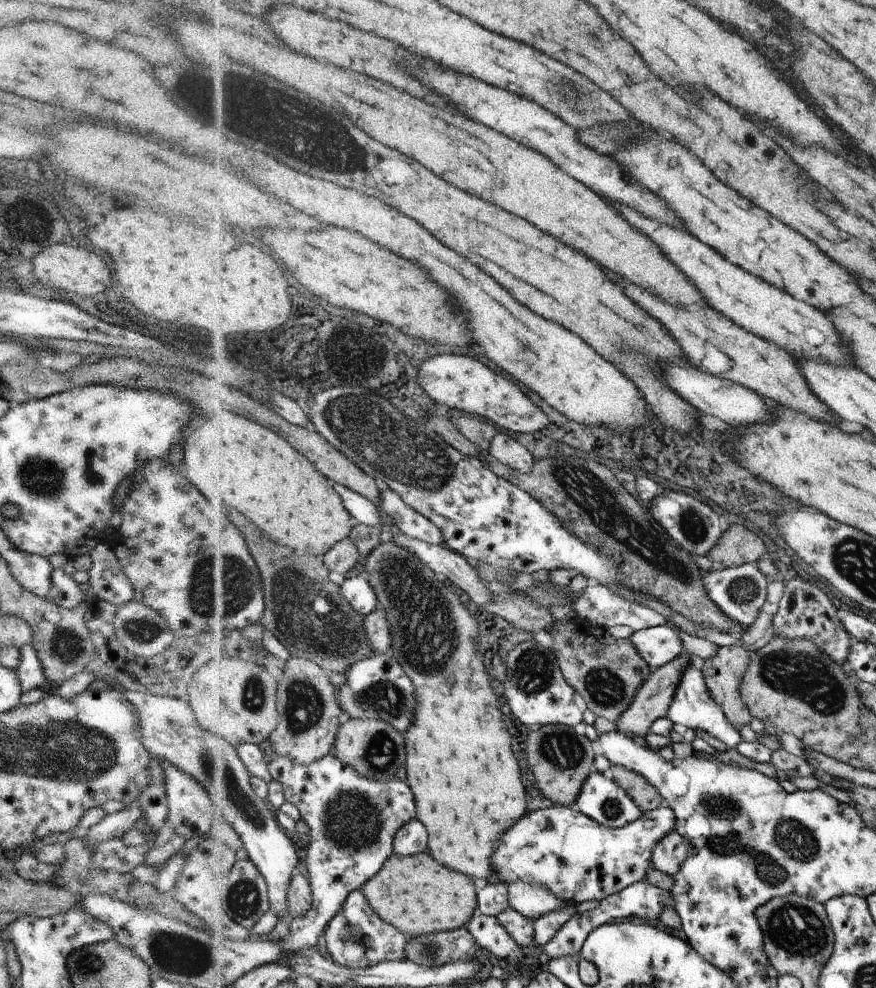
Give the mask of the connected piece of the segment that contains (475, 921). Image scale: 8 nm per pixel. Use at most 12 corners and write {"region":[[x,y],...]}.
{"region":[[476,912],[466,928],[477,946],[512,966],[522,948],[497,917]]}

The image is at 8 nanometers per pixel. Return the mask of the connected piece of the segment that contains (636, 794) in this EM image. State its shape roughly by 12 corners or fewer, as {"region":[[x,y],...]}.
{"region":[[611,765],[609,775],[643,812],[660,806],[661,793],[641,773]]}

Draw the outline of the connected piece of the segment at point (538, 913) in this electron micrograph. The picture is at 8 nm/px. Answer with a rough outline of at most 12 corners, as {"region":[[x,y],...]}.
{"region":[[507,884],[509,906],[534,921],[569,906],[550,890]]}

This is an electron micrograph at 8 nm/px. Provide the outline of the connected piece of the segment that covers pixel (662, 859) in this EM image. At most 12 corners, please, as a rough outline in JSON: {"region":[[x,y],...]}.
{"region":[[676,832],[652,852],[652,866],[678,874],[690,846]]}

